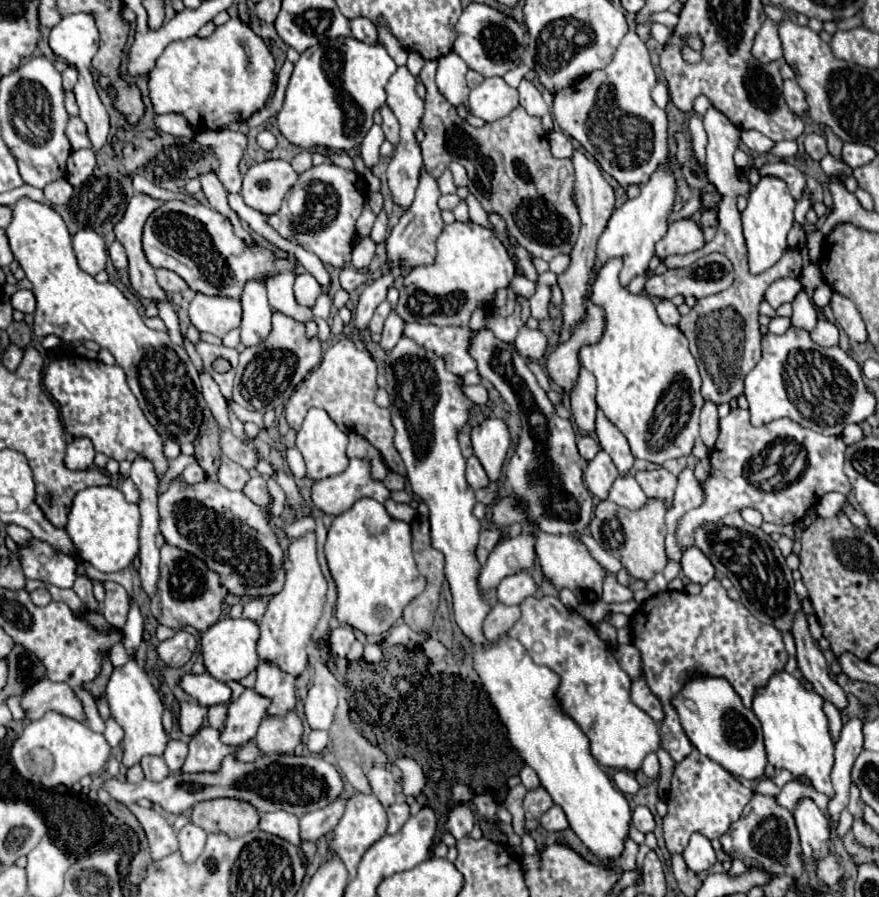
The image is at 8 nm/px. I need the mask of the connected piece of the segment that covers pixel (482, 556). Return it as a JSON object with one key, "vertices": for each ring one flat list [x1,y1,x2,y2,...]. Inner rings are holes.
{"vertices":[[489,528,489,530,483,530,481,532,479,546,477,546,477,558,479,558,481,566,487,562,489,554,493,552,493,548,499,544,501,538,503,538,503,532,499,528]]}

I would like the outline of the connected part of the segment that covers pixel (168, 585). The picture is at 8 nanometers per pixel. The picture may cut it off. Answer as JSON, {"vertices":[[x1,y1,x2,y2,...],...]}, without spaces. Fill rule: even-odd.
{"vertices":[[165,544,161,548,157,592,151,598,151,612,159,624,175,632,179,632,185,626,193,626,195,630,205,632,219,620,225,596,227,590,221,586,219,574,215,570,209,570,203,560,171,544]]}

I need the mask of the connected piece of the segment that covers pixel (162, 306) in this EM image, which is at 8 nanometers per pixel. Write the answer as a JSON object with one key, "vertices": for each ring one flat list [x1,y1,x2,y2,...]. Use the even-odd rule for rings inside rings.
{"vertices":[[157,302,157,308,159,308,159,318,167,324,169,328,169,336,171,340,177,344,177,346,183,346,183,338,179,334,179,320,177,320,177,314,171,306,171,302]]}

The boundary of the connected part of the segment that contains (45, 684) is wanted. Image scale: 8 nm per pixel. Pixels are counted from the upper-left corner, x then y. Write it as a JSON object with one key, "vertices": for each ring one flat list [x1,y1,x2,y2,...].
{"vertices":[[47,678,39,680,27,696,21,696,21,706,25,708,29,720,39,720,49,710,79,722,85,720,85,710,77,694,65,682,51,682]]}

